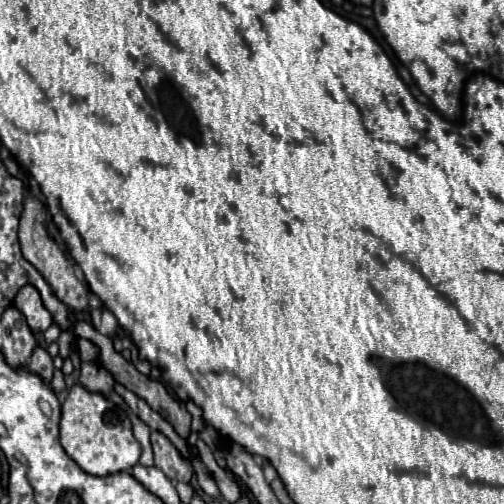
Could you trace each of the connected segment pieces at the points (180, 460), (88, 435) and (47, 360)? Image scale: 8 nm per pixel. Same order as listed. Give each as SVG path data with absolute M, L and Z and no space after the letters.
M155 429L151 431L151 445L155 453L155 467L159 467L173 481L183 481L183 483L191 481L193 477L191 461L179 455L175 445L161 431Z
M83 385L71 387L61 407L61 445L65 453L91 475L113 475L137 465L141 445L133 437L131 421L123 409L101 393L87 391Z
M37 345L35 351L31 353L27 367L29 367L33 373L41 375L47 383L49 383L51 377L53 377L53 357L47 353L47 349L43 349L43 347L39 347L39 345Z

